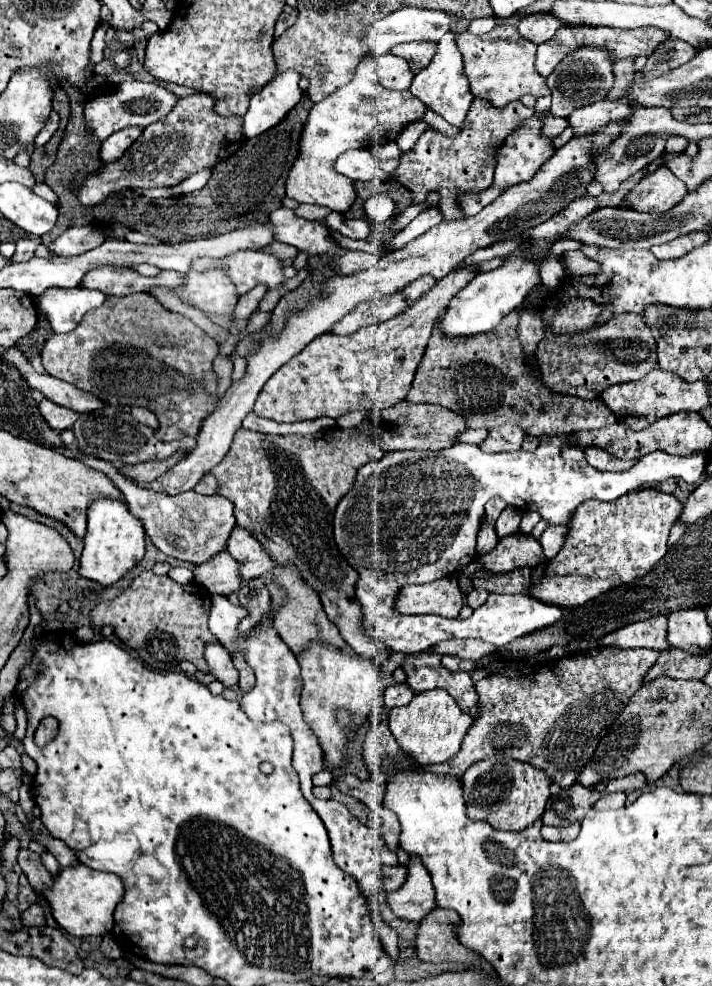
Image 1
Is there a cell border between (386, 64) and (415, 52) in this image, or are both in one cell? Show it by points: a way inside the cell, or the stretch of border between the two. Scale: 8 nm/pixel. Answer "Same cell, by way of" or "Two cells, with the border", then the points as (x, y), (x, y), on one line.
Two cells, with the border (395, 51), (395, 53), (398, 56), (404, 57), (409, 62), (411, 71), (414, 74)

